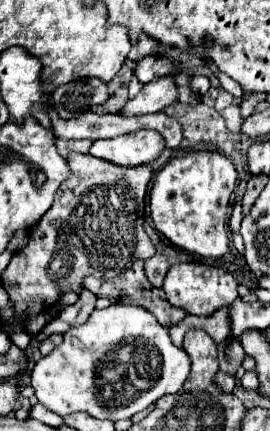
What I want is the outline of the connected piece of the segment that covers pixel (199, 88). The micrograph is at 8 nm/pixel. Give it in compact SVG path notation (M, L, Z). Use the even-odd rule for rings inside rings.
M192 76L190 80L190 90L196 94L196 96L204 96L210 88L210 80L204 80L204 76Z

